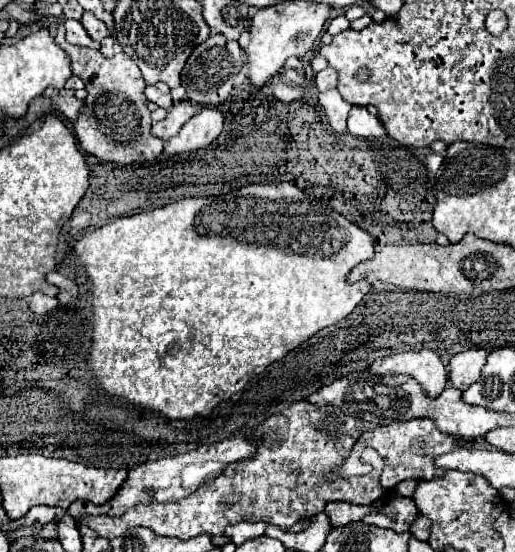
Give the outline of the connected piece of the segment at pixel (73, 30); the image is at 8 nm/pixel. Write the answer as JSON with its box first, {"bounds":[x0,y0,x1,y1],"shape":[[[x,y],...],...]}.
{"bounds":[62,18,101,50],"shape":[[[66,18],[66,20],[62,20],[62,26],[66,28],[66,40],[68,40],[68,42],[78,44],[78,46],[89,47],[97,50],[100,49],[101,44],[90,40],[90,36],[86,34],[84,26],[80,24],[80,20],[70,20],[70,18]]]}

